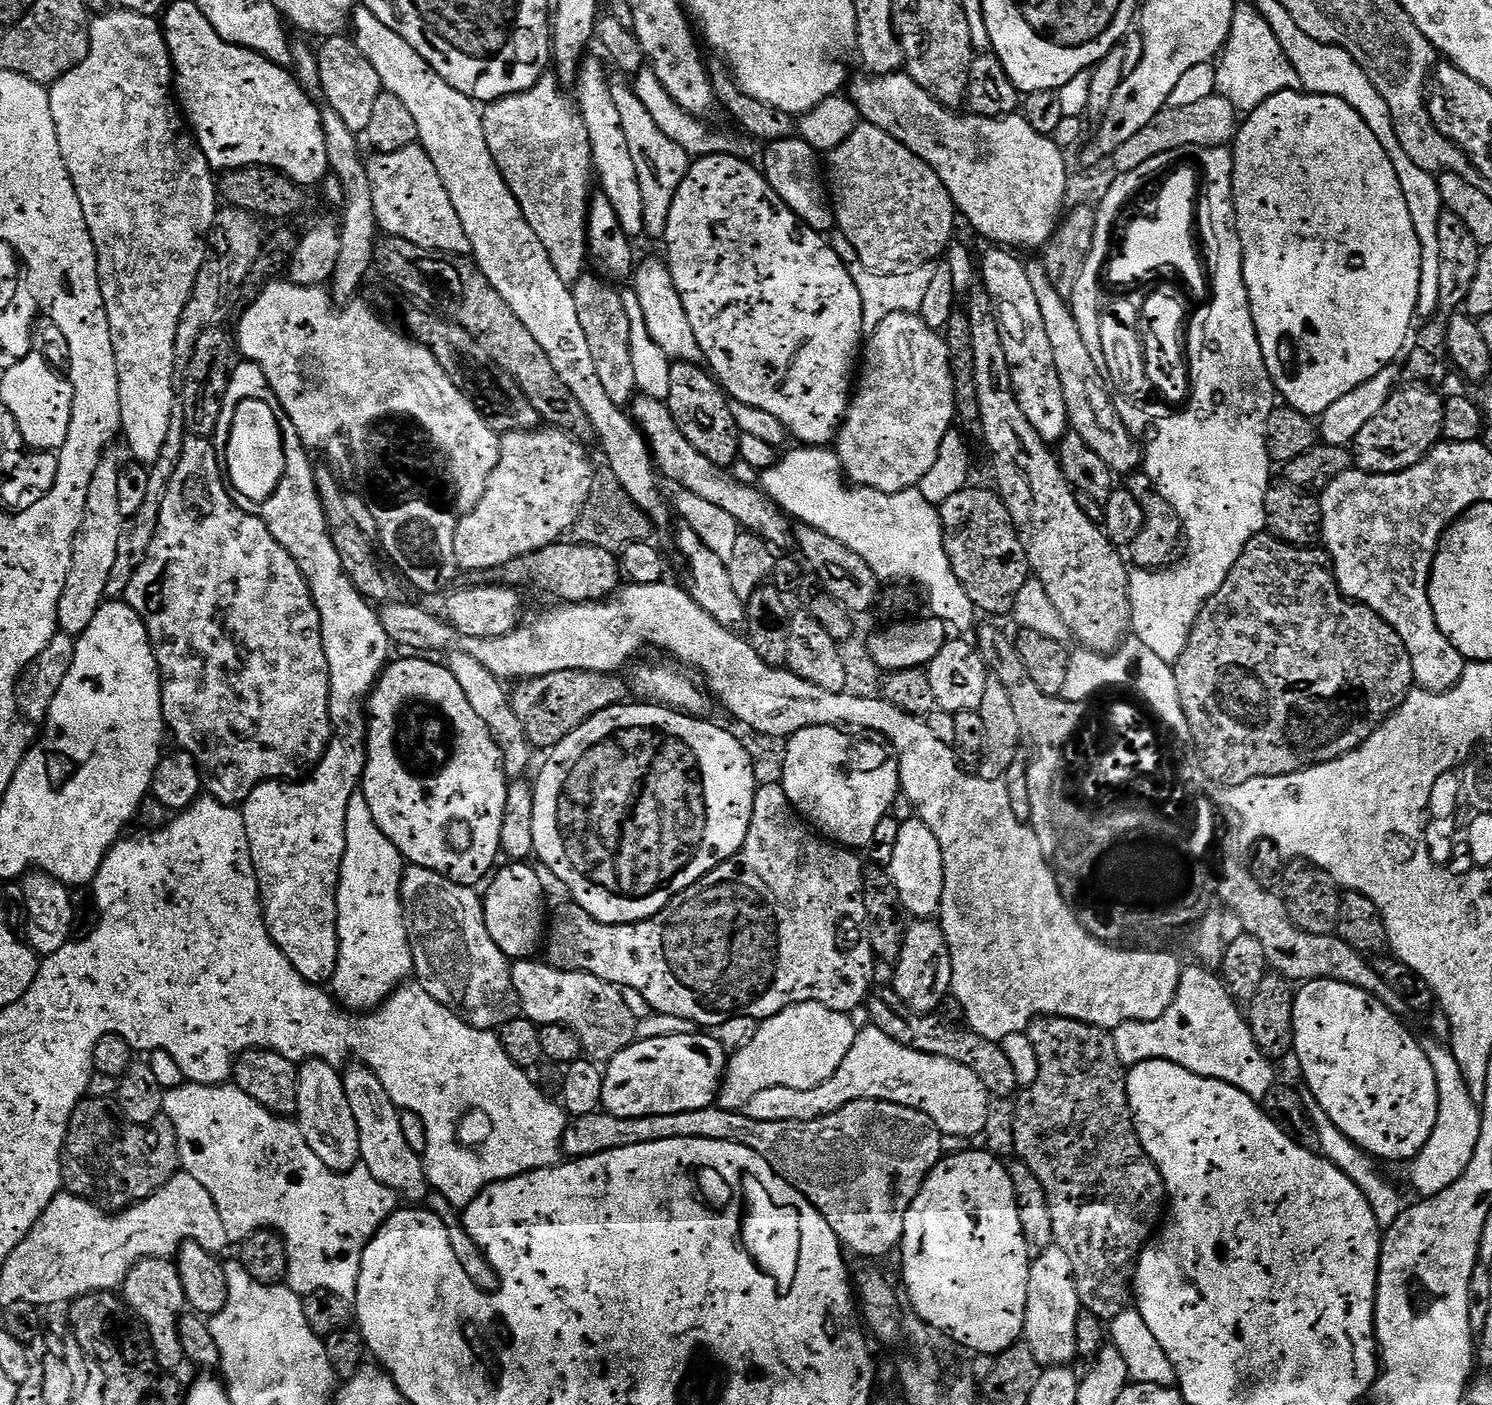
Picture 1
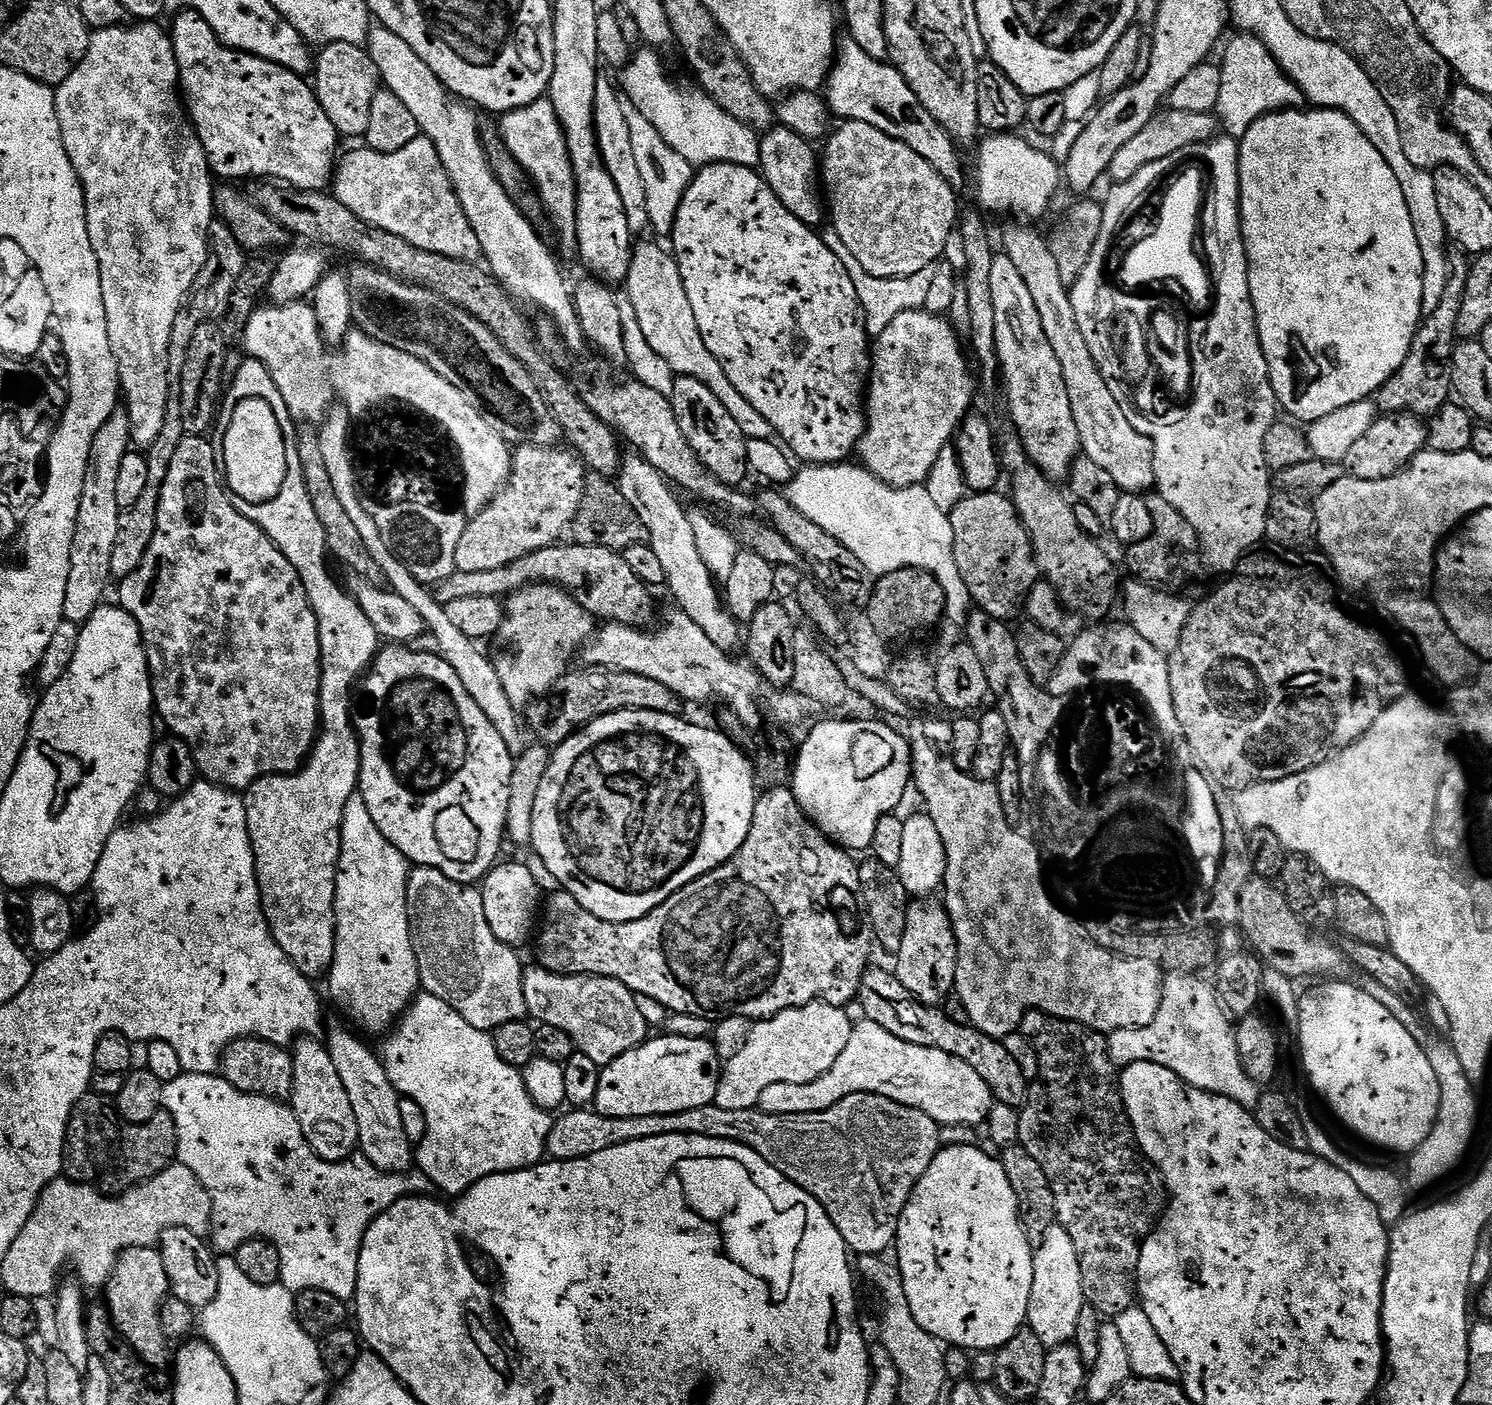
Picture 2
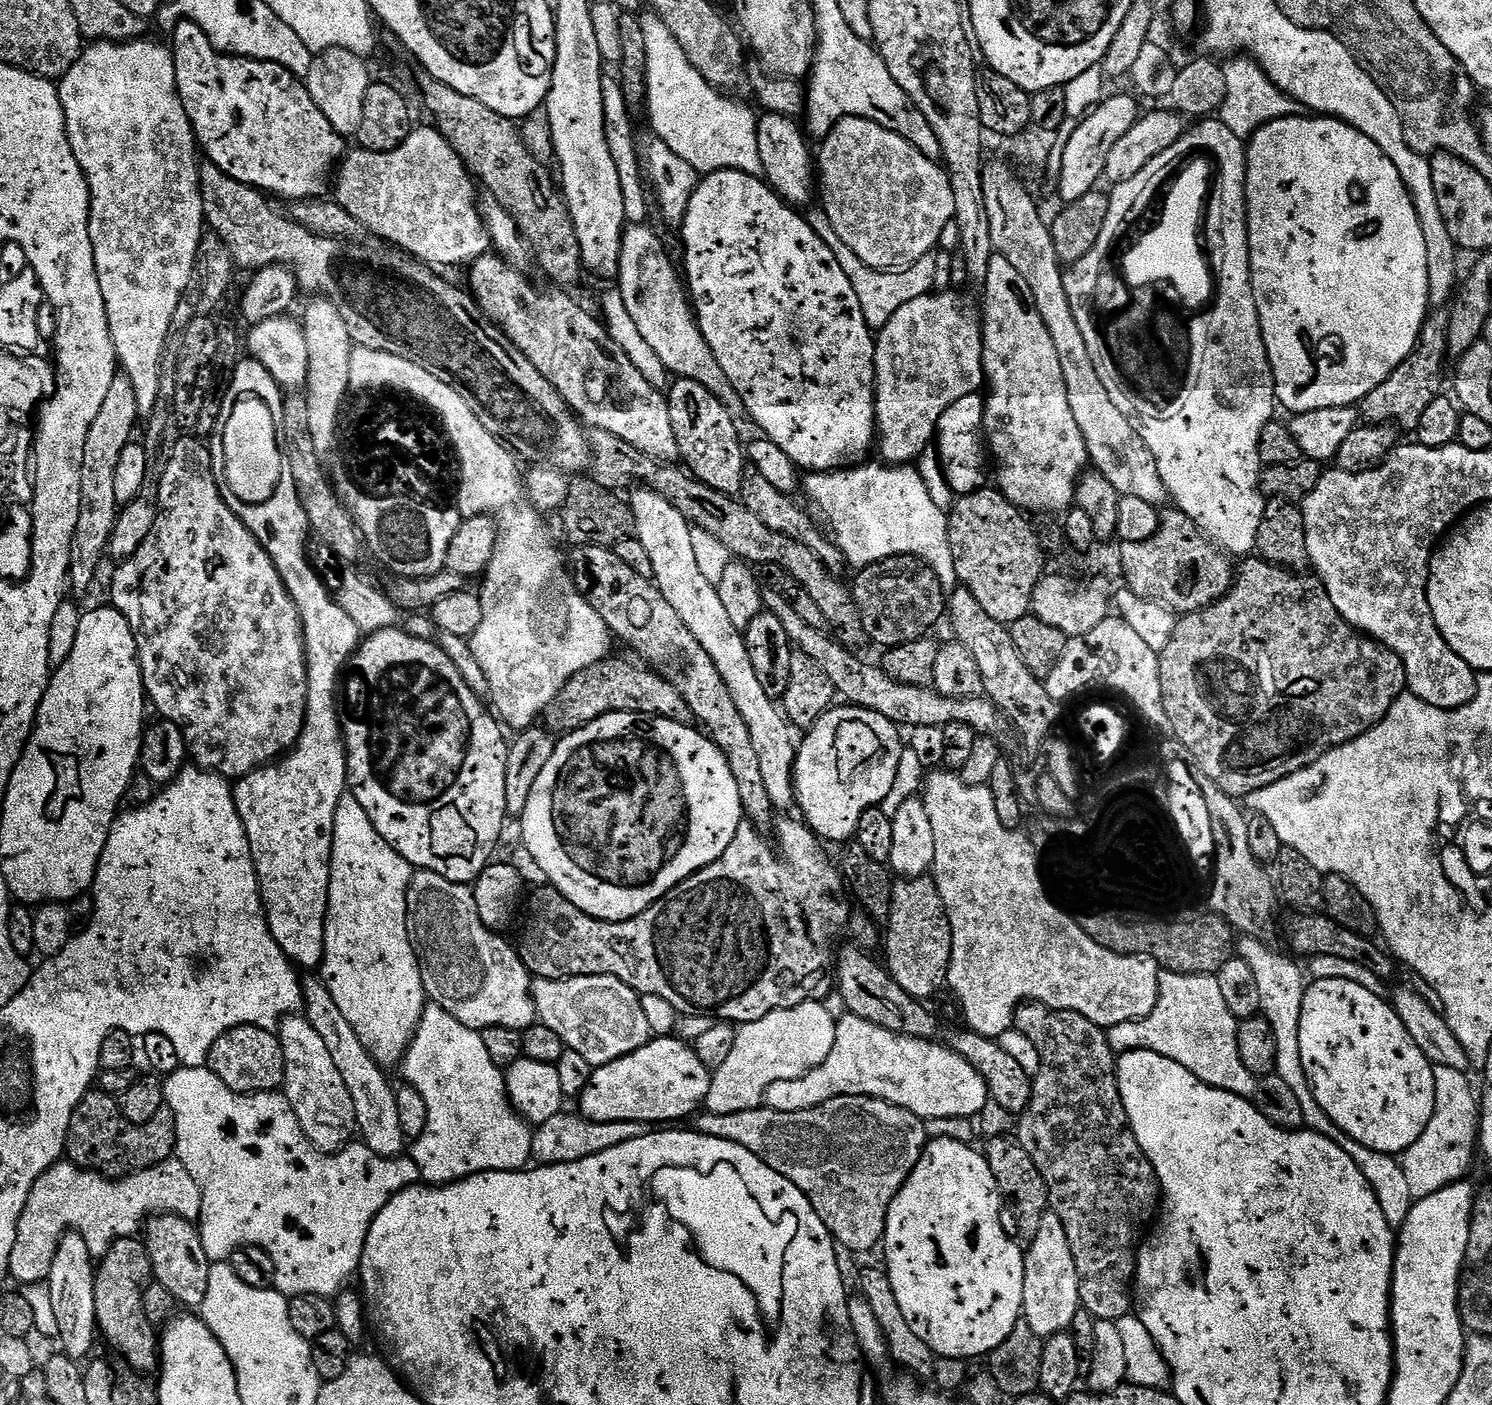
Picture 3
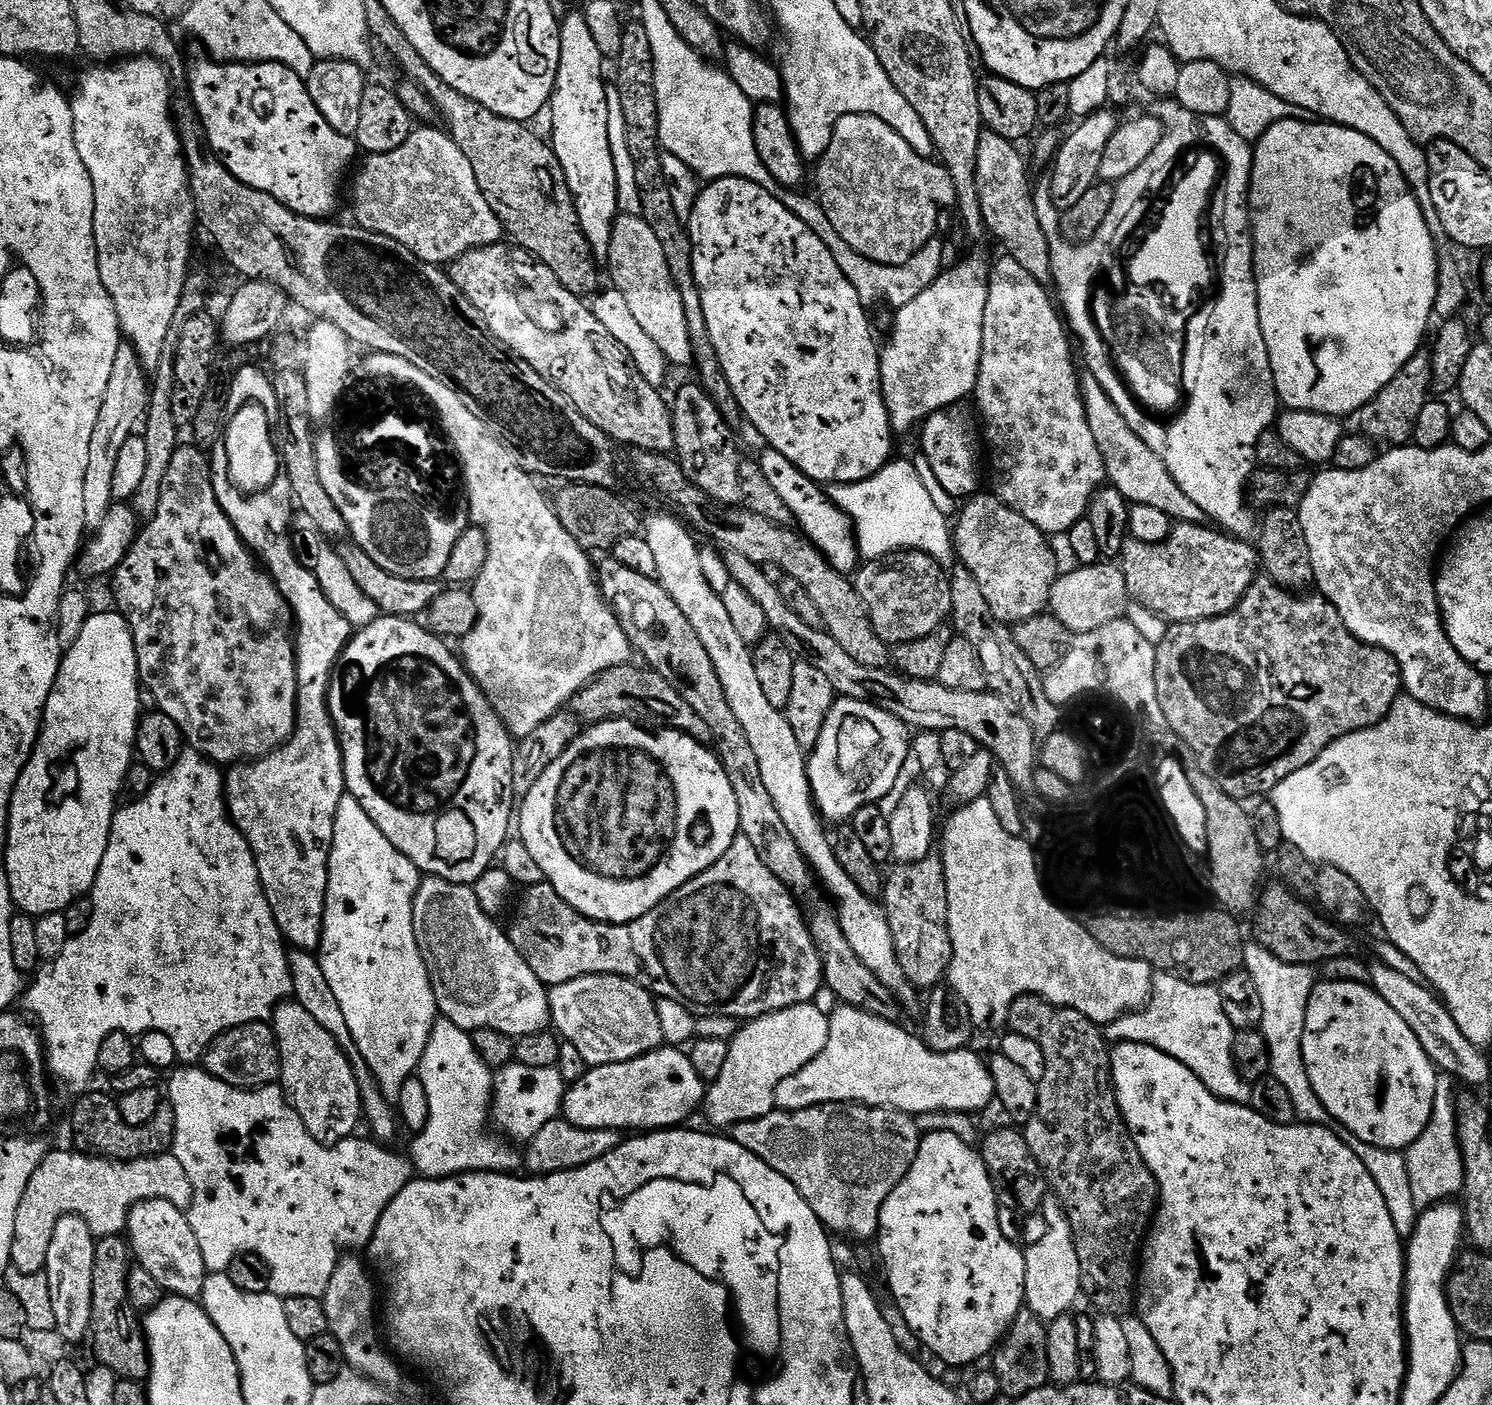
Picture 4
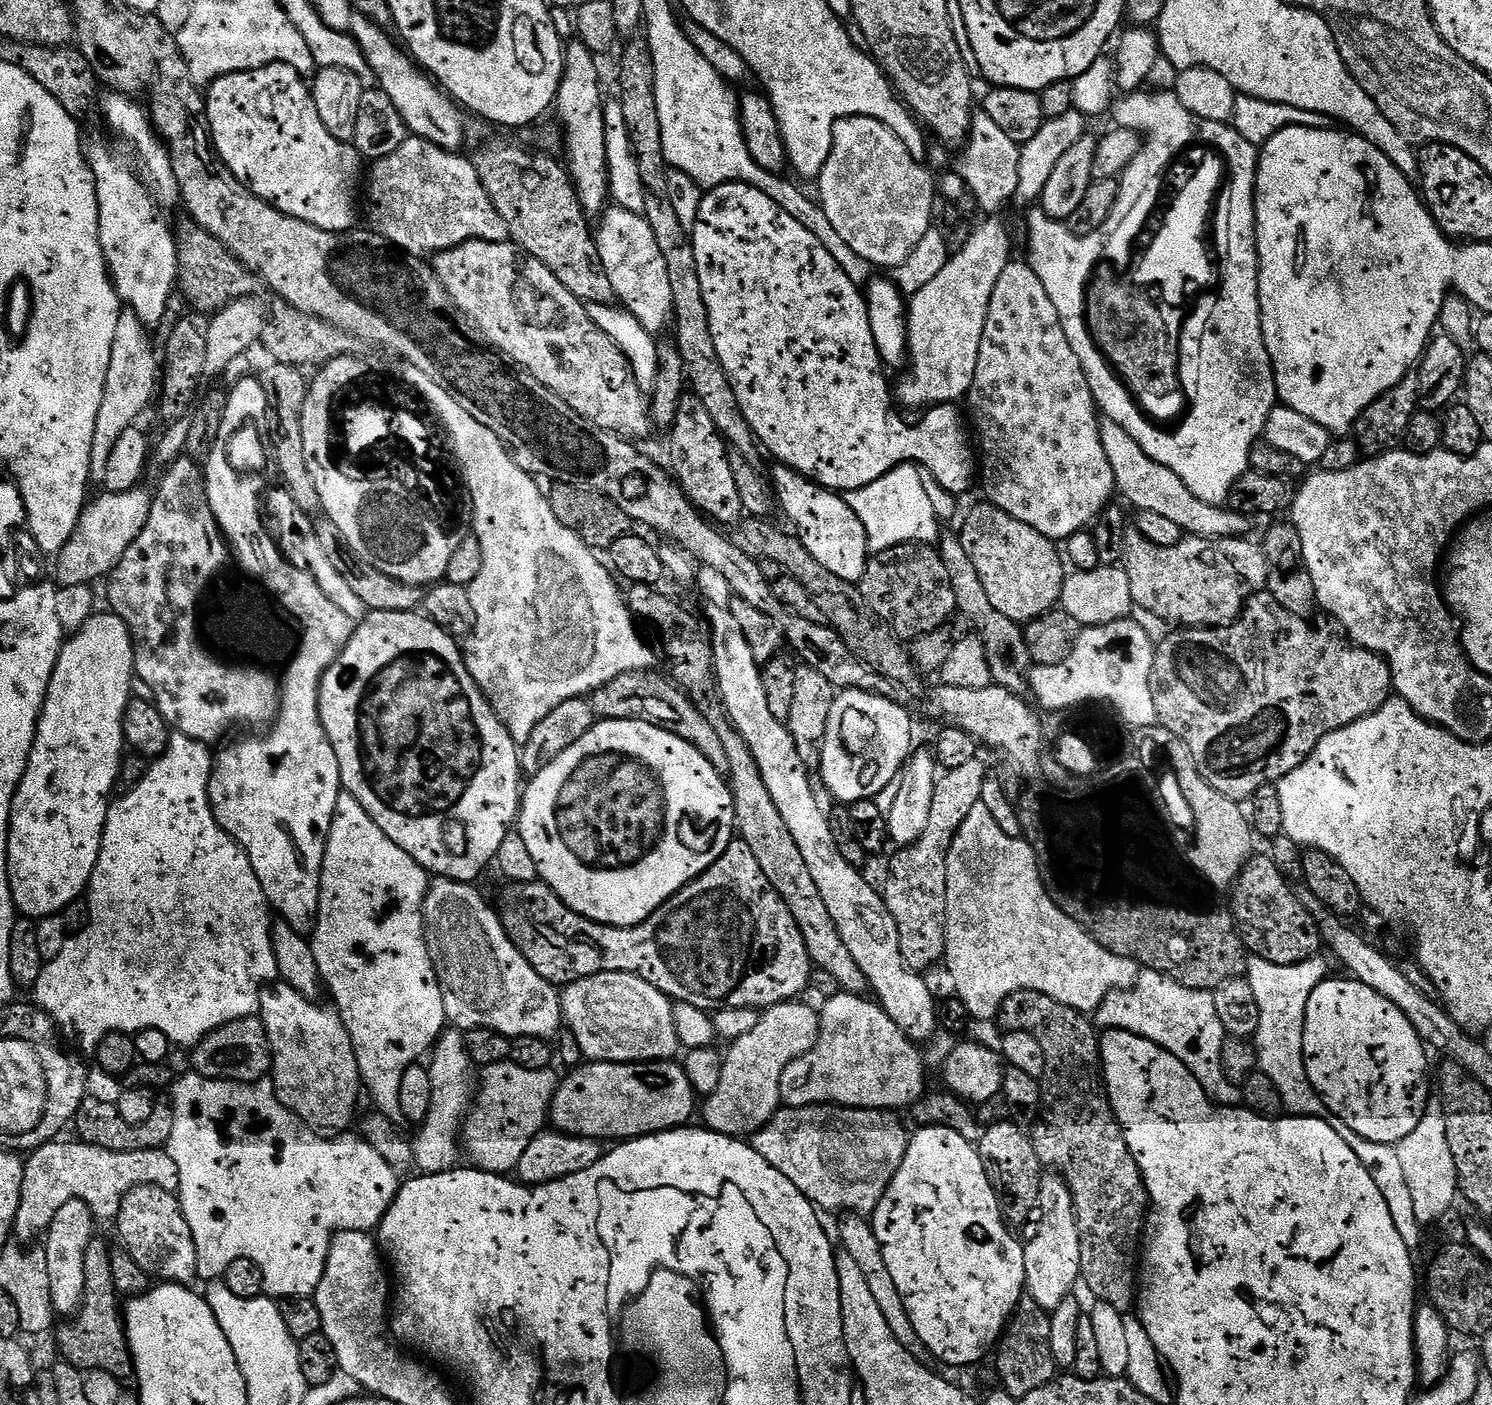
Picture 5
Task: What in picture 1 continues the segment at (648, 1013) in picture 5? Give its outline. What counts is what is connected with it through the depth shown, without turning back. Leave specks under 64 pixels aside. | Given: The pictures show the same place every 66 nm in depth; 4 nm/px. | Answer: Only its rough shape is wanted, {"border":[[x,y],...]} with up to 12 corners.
{"border":[[537,960],[511,965],[519,1011],[564,1025],[596,1062],[637,1039],[617,985]]}

